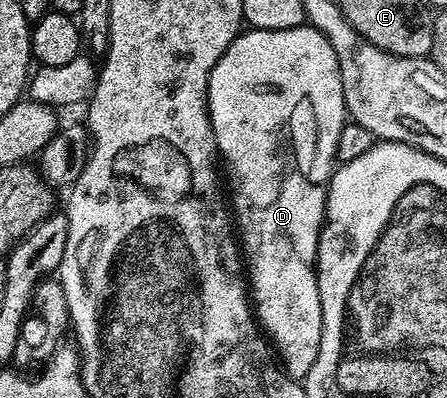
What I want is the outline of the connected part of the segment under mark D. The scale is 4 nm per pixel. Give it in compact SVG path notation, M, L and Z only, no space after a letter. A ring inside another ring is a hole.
M307 23L293 29L249 28L246 39L237 35L232 41L236 44L232 63L236 57L236 65L240 65L240 69L230 69L230 55L224 53L222 59L218 59L208 84L208 115L212 118L212 134L219 156L233 175L230 205L246 258L246 277L250 282L254 316L261 330L270 338L284 372L289 377L303 379L318 359L324 330L316 282L316 252L320 229L326 220L324 205L328 201L330 177L327 172L312 173L312 169L324 169L328 160L331 162L335 158L338 135L346 124L338 59L334 55L334 47L330 47L324 35ZM260 115L264 123L258 123ZM262 129L272 129L272 133L280 133L280 137L286 133L292 143L292 151L288 151L290 157L284 157L282 161L280 157L272 157L272 153L268 153L268 139L258 137L258 131Z

